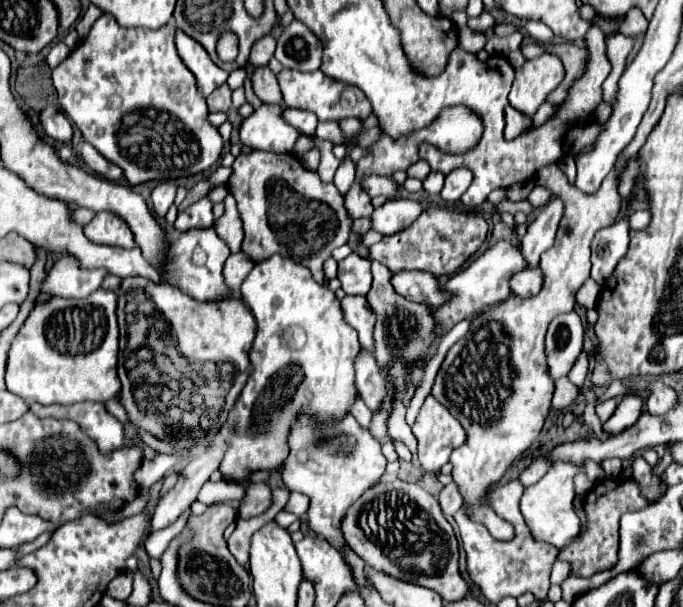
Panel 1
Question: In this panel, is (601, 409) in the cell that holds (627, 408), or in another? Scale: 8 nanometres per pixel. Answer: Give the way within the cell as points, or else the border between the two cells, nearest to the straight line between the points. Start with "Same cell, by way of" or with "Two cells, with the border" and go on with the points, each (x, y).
Two cells, with the border (604, 424), (612, 417), (622, 398)

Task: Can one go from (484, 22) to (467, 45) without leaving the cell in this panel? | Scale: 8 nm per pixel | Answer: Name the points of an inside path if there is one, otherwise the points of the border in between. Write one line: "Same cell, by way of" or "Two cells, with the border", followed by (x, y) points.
Two cells, with the border (466, 26), (474, 32), (485, 34)

